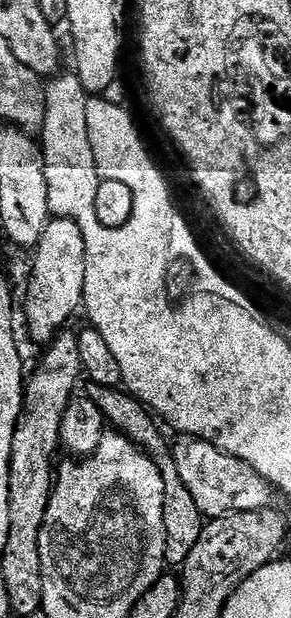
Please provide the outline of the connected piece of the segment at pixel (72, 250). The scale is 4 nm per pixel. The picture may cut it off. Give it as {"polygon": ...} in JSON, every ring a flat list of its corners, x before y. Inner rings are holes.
{"polygon":[[70,218,49,219,42,240,34,250,32,276,26,290,24,312,28,330,36,342,47,344,61,330,62,324,83,303,85,288,85,242,81,237,80,226]]}

